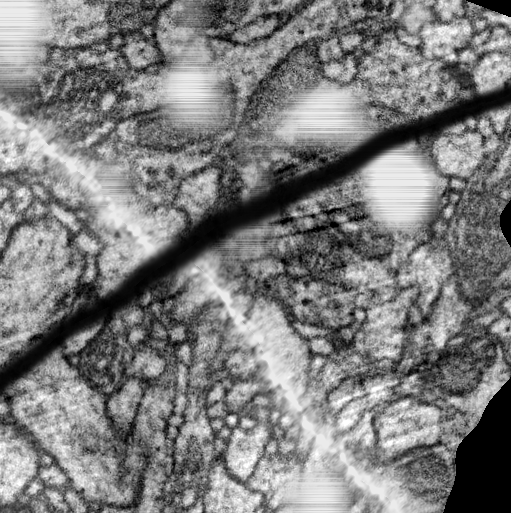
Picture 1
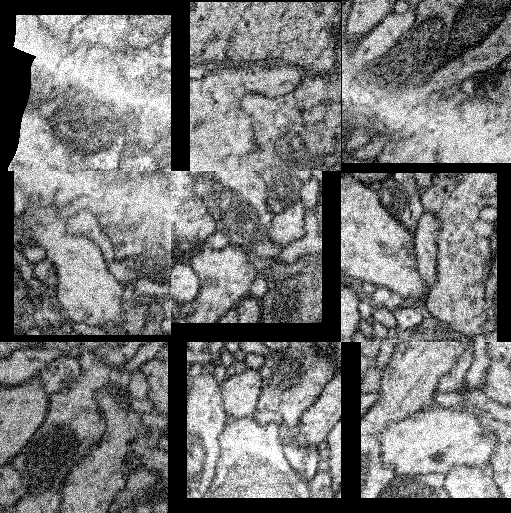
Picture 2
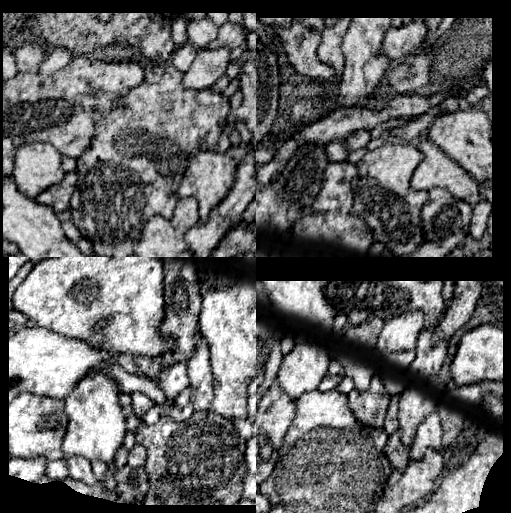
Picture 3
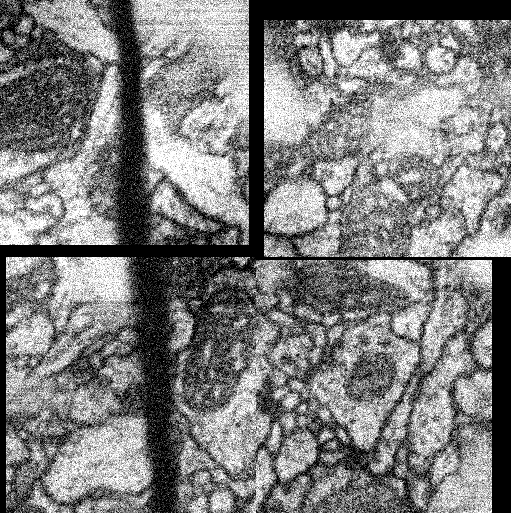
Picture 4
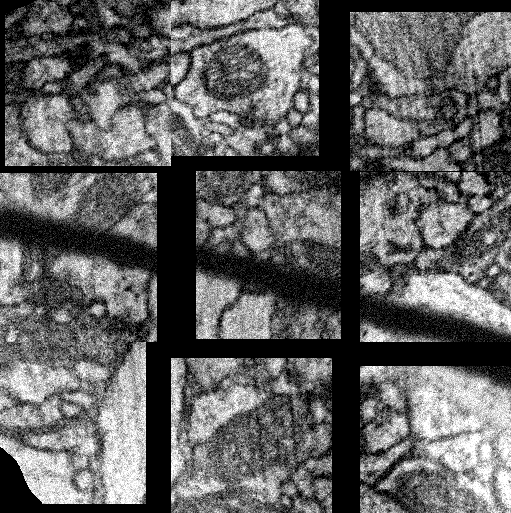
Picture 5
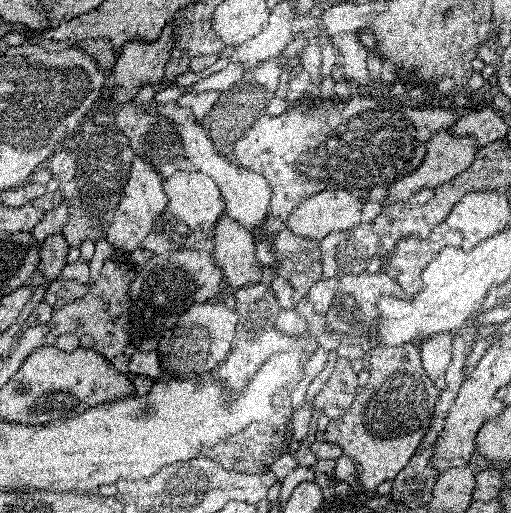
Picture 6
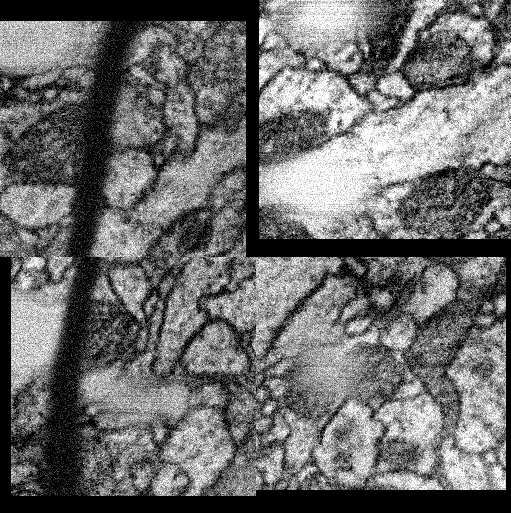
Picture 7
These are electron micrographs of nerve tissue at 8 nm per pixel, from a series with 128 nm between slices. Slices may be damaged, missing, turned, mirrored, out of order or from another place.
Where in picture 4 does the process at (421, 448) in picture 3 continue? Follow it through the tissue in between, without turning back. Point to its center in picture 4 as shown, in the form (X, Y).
(447, 462)

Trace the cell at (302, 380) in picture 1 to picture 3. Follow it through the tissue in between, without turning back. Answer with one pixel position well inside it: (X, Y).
(297, 289)

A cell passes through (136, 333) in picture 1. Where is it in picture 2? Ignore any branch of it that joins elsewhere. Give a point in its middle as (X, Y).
(259, 287)

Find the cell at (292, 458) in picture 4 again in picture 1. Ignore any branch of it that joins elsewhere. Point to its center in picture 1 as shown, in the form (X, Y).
(245, 449)

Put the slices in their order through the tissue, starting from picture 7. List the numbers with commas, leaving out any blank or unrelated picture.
7, 6, 5, 4, 3, 2, 1

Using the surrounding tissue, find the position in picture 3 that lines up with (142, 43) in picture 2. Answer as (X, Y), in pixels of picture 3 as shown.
(314, 22)

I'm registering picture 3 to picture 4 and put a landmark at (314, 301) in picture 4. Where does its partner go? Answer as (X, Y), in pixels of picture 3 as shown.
(309, 305)

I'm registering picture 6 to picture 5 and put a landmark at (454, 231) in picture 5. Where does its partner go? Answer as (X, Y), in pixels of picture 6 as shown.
(187, 489)

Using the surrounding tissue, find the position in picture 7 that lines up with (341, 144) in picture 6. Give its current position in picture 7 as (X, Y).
(48, 134)

